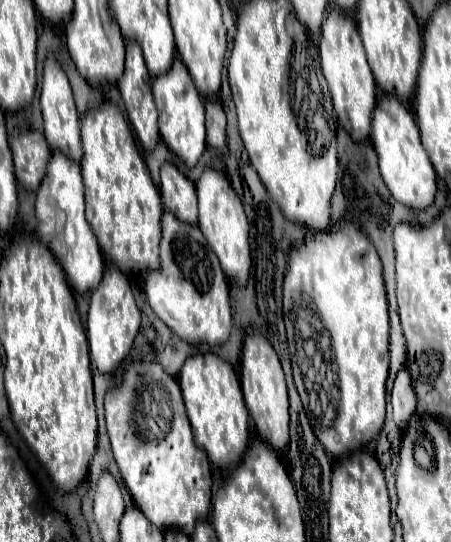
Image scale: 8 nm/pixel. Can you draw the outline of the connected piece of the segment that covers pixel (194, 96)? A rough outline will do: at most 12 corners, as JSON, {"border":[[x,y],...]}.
{"border":[[183,60],[153,78],[159,132],[195,166],[205,110]]}

